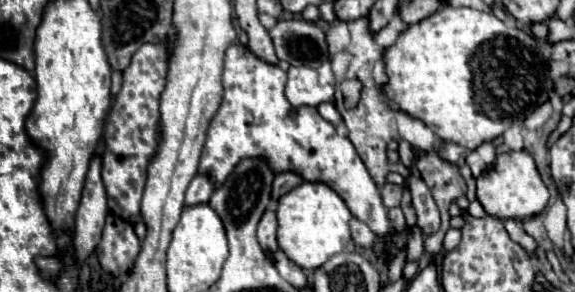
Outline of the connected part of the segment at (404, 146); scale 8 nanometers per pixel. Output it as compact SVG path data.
M399 140L399 154L401 154L401 162L407 164L409 168L413 168L413 174L419 176L417 168L413 166L413 146L407 140Z

